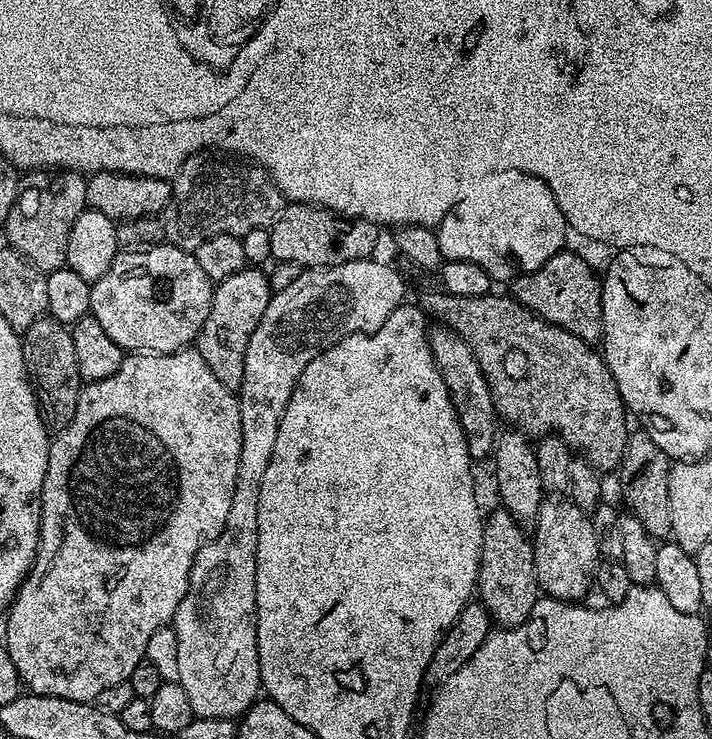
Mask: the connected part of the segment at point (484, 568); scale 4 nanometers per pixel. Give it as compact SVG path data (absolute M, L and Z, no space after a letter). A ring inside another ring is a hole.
M497 510L487 513L484 520L484 533L480 547L480 569L476 575L476 592L479 603L492 618L493 625L501 629L516 628L532 617L538 597L540 584L534 570L532 541L525 529L508 512Z

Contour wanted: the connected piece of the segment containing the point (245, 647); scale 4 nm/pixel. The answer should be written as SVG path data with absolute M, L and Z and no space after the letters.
M228 532L228 536L217 536L205 544L196 555L192 583L178 606L174 627L178 634L178 683L190 698L193 713L219 720L243 717L262 688L256 645L256 551L252 549L252 532L244 532L244 536Z

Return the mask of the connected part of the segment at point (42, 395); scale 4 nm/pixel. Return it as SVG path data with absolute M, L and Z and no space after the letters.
M45 314L22 333L20 345L28 379L32 382L45 425L52 430L64 428L74 418L74 410L78 410L82 387L71 327Z

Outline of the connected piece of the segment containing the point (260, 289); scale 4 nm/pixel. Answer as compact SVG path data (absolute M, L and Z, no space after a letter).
M246 266L238 274L215 285L210 314L198 337L198 351L206 366L210 366L214 378L218 378L218 382L230 389L239 389L244 380L246 346L250 342L250 334L254 334L254 326L258 326L266 310L269 299L267 275L256 266Z

